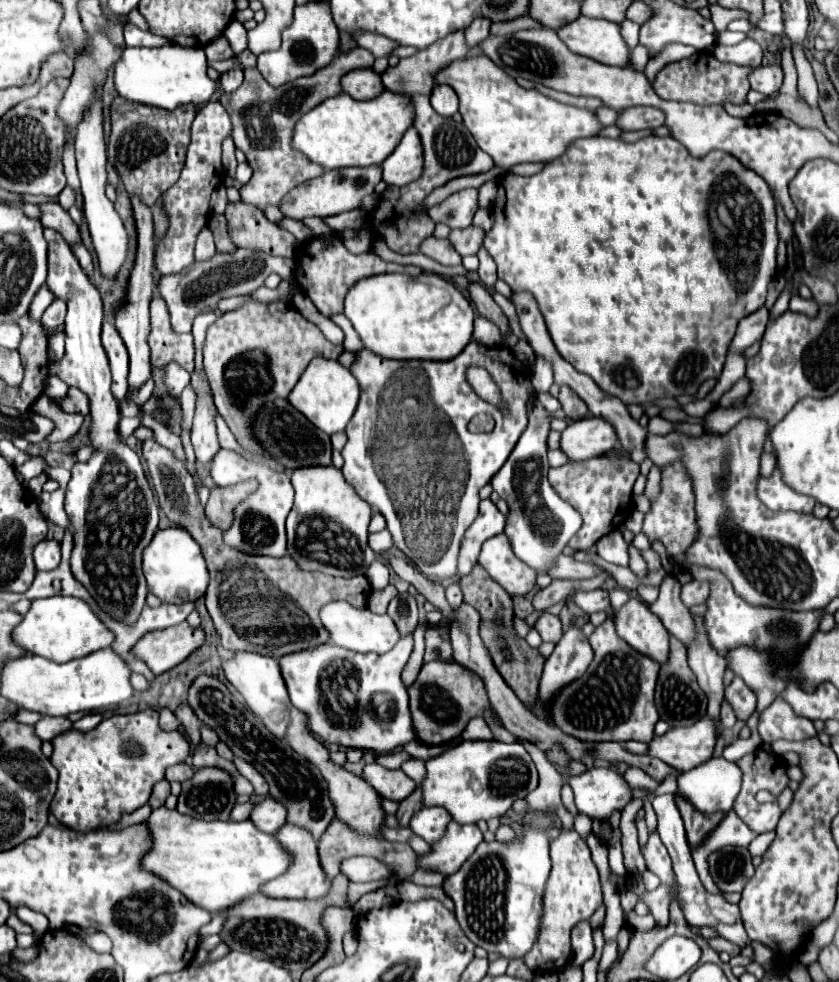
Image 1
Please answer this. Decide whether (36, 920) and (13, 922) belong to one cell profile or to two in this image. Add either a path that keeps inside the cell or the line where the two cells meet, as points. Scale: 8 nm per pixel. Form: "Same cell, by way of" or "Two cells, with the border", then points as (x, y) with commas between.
Two cells, with the border (14, 911), (15, 915), (18, 918), (20, 918), (22, 922), (25, 922), (27, 925), (30, 925), (33, 928), (33, 933)

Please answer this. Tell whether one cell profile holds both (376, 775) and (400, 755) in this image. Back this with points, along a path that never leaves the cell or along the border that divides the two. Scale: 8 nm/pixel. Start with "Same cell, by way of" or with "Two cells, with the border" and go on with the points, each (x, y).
Two cells, with the border (375, 761), (380, 766), (388, 768), (389, 770), (401, 769)

